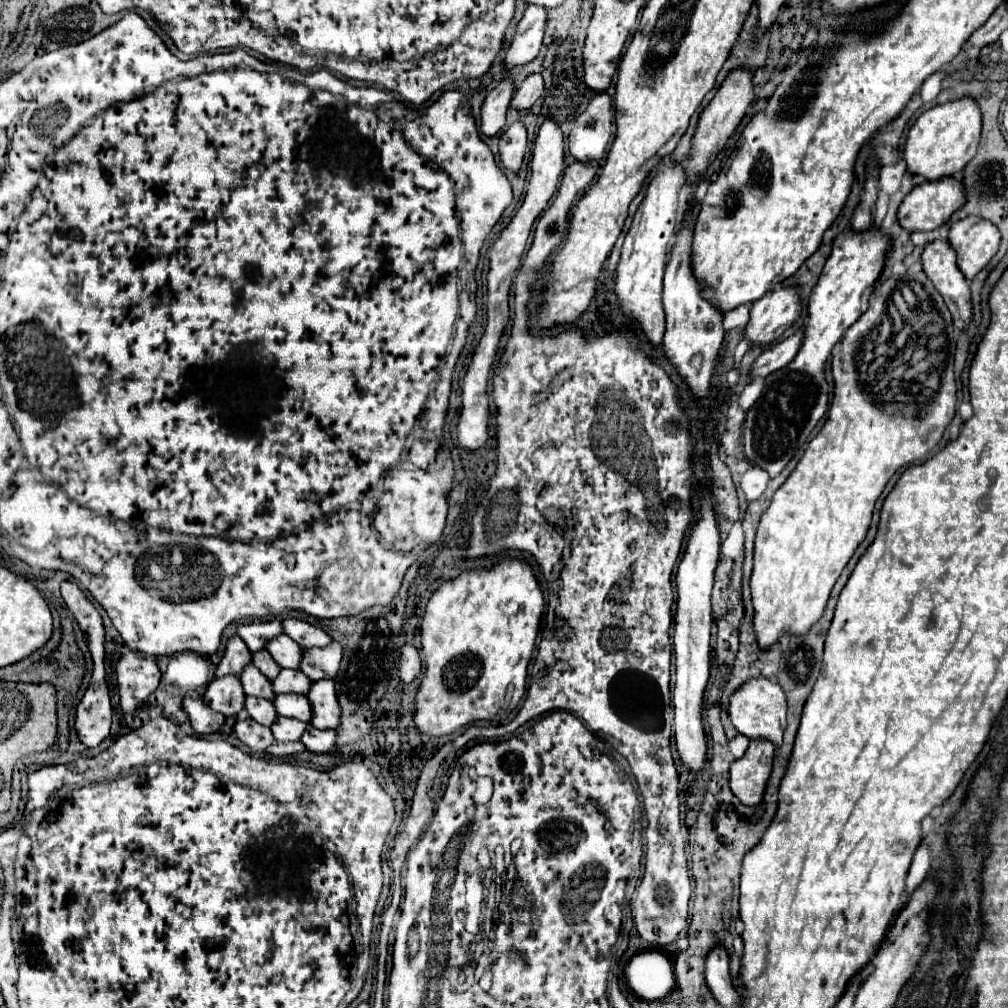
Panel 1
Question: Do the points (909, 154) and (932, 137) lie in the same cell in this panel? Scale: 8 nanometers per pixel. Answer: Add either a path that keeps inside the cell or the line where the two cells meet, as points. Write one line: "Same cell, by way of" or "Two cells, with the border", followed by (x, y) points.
Same cell, by way of (918, 145)

